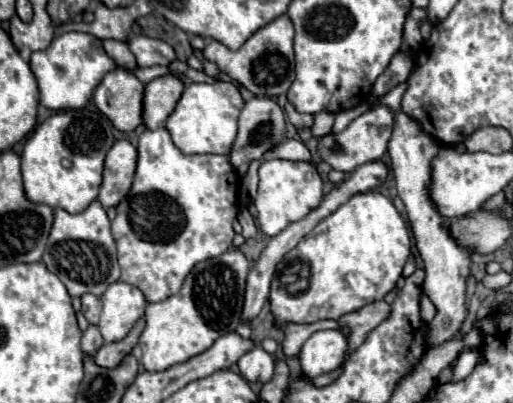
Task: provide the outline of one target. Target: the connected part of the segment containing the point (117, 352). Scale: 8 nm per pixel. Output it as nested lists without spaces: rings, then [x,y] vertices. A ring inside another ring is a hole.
[[[140,319],[132,329],[130,333],[126,335],[126,339],[122,341],[116,341],[116,343],[108,343],[108,345],[102,345],[98,349],[98,353],[94,355],[94,361],[100,365],[100,367],[116,367],[138,343],[138,337],[144,329],[144,319]]]

